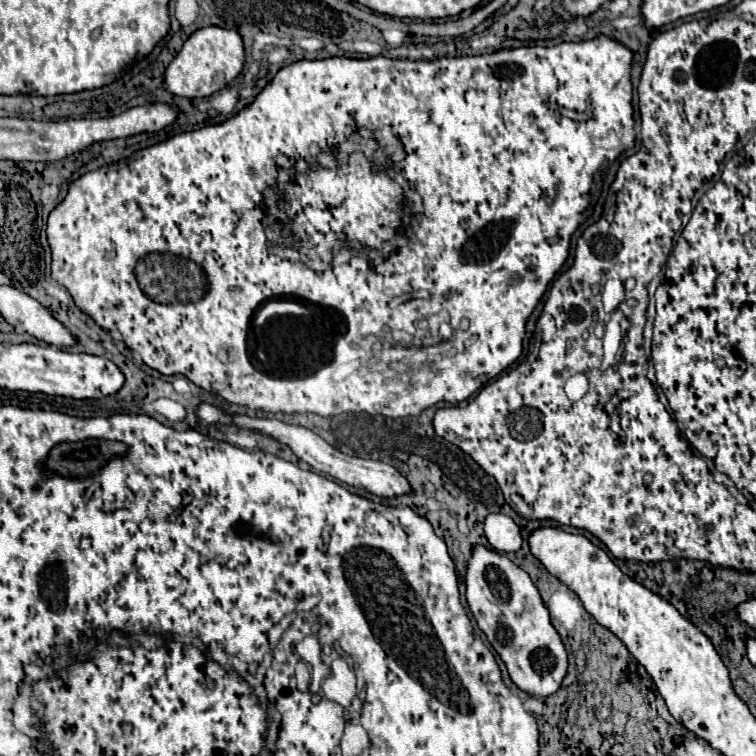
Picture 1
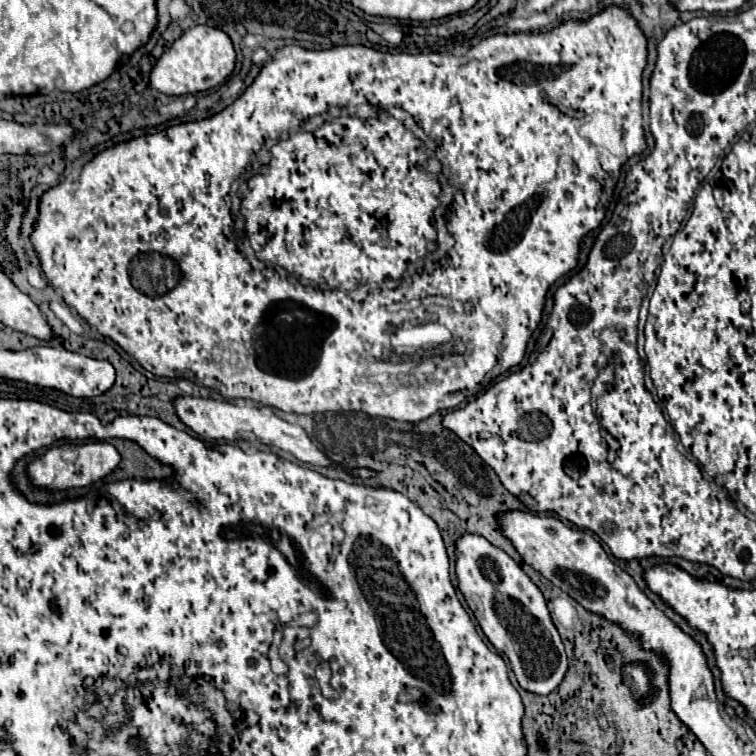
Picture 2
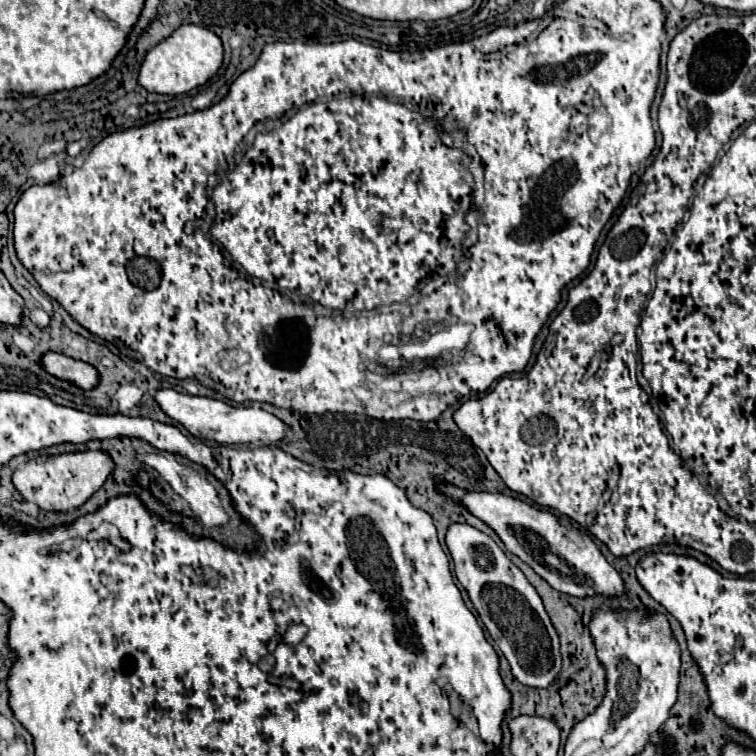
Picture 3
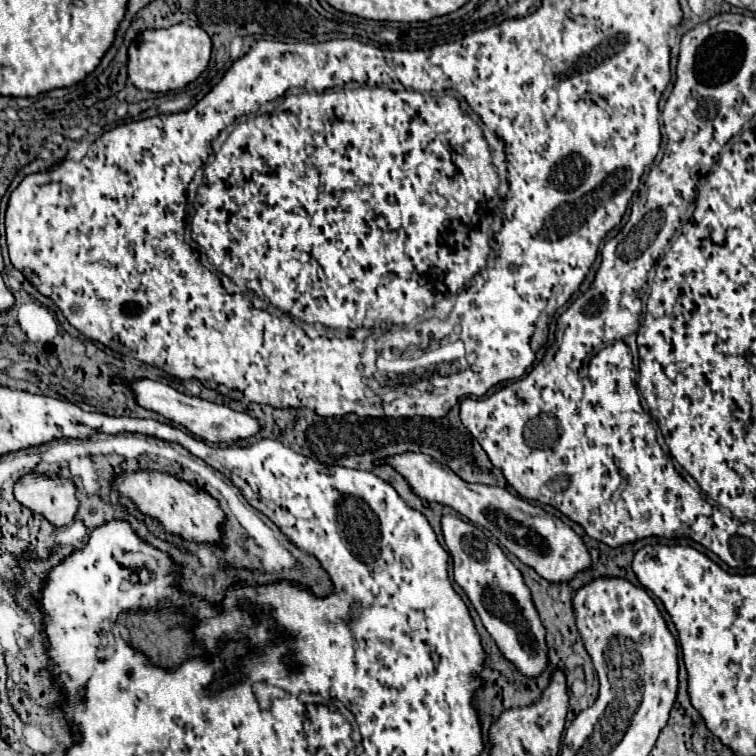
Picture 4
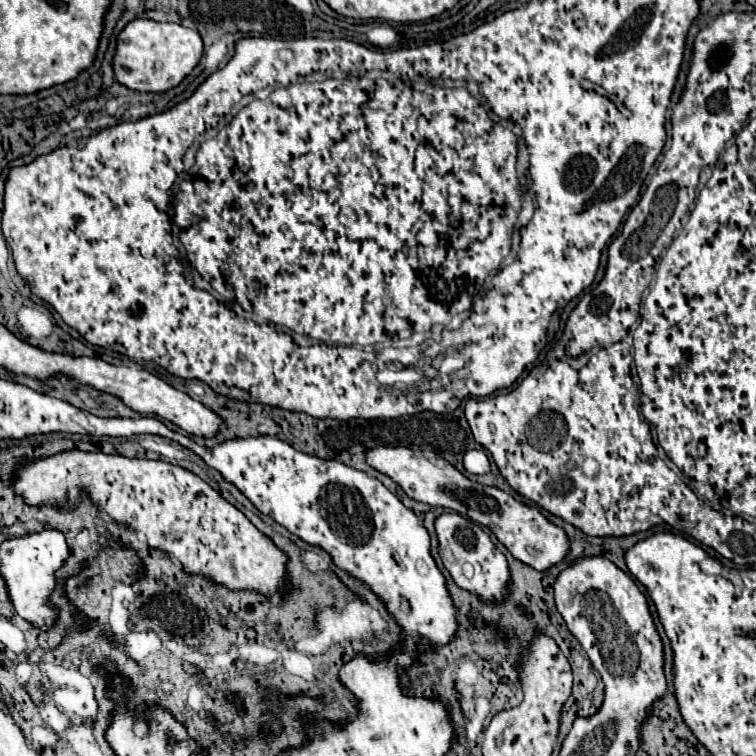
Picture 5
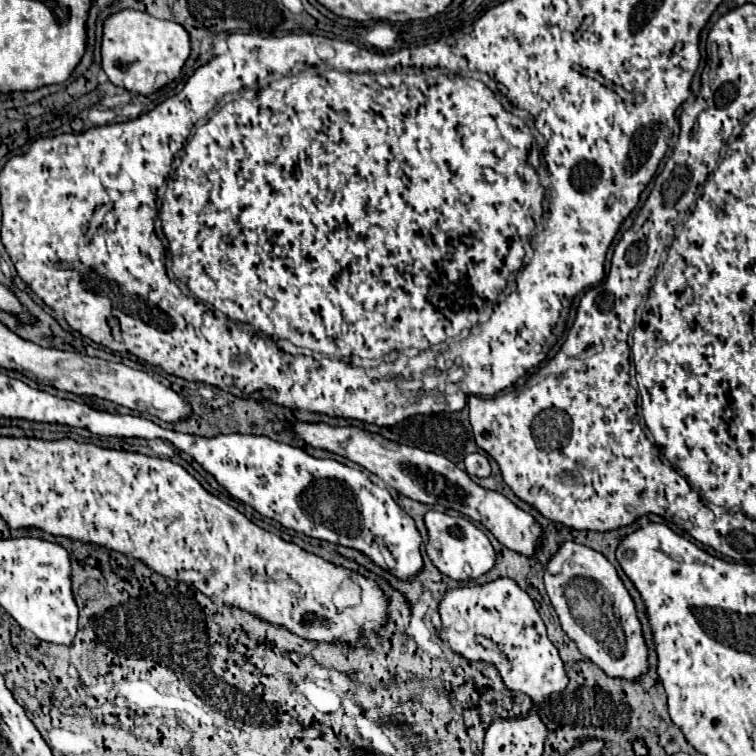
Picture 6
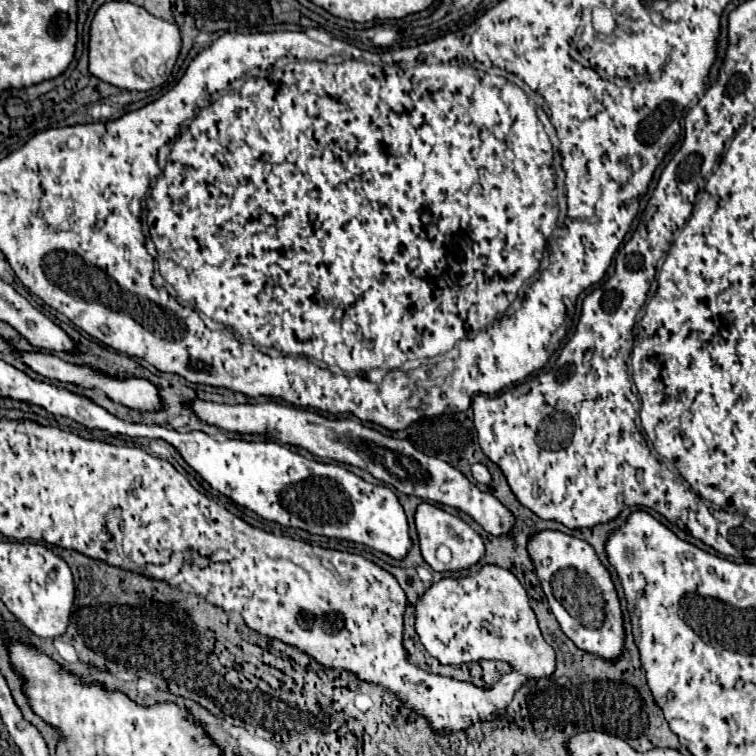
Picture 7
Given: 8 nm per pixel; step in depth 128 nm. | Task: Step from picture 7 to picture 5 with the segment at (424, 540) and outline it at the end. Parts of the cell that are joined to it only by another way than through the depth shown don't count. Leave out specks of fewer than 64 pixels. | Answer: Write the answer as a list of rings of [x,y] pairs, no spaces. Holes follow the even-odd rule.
[[[456,512],[440,514],[434,520],[434,526],[436,526],[436,536],[438,536],[438,554],[444,568],[450,572],[452,580],[460,588],[476,592],[484,600],[504,598],[504,590],[510,580],[508,562],[506,562],[506,556],[494,546],[490,536],[478,524],[474,524],[472,520]]]

